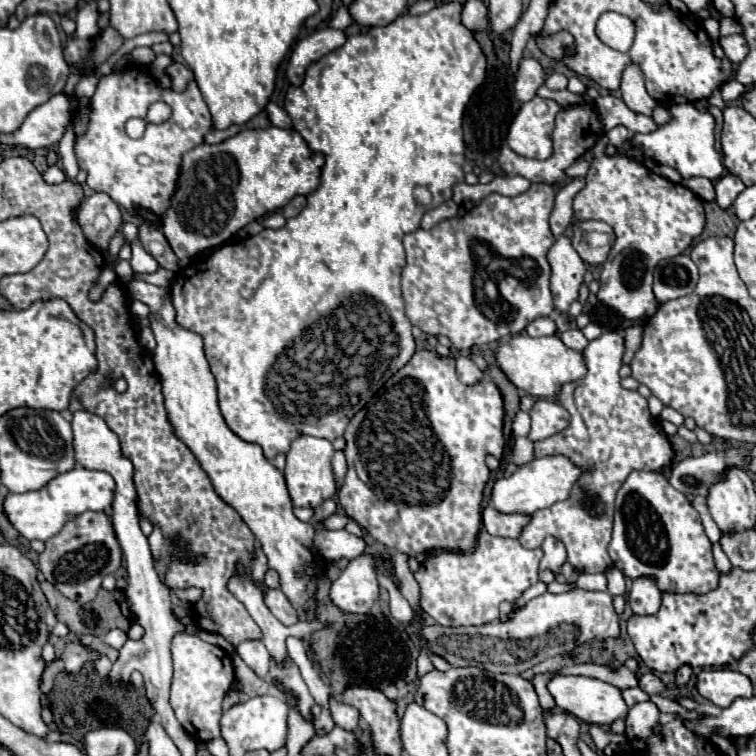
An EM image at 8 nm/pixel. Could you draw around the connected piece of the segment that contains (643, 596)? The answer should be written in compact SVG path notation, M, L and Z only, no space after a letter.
M642 576L632 582L628 604L632 606L634 614L656 614L660 608L660 588L654 578Z

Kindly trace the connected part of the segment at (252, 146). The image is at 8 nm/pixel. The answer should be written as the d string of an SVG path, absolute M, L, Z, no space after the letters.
M240 130L220 144L200 144L186 152L170 206L162 216L162 232L178 256L180 268L206 248L222 246L246 224L284 208L294 196L310 194L320 180L322 156L312 158L304 138L294 130Z

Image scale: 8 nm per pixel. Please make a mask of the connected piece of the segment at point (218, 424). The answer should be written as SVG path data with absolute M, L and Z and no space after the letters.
M138 280L138 284L130 284L130 294L134 300L148 304L150 310L156 312L150 314L150 328L158 342L152 360L162 384L164 408L174 434L190 448L202 470L208 474L216 494L242 516L246 526L260 540L268 566L280 574L280 590L298 610L298 618L312 620L316 614L314 582L318 578L312 544L316 528L292 514L292 500L288 500L284 474L264 456L262 448L244 442L224 422L218 408L216 382L208 368L202 340L196 332L188 332L176 324L168 290Z

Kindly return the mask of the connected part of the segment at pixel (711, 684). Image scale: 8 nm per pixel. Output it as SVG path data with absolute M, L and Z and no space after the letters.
M729 667L705 668L696 676L696 688L700 696L714 702L720 708L728 708L736 698L750 698L750 680Z

